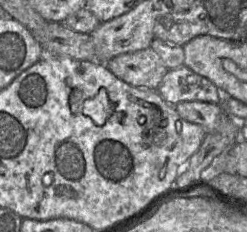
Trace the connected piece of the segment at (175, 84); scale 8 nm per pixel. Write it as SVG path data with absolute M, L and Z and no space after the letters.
M185 65L168 70L157 88L169 104L199 101L220 104L219 89L207 78L196 74Z

